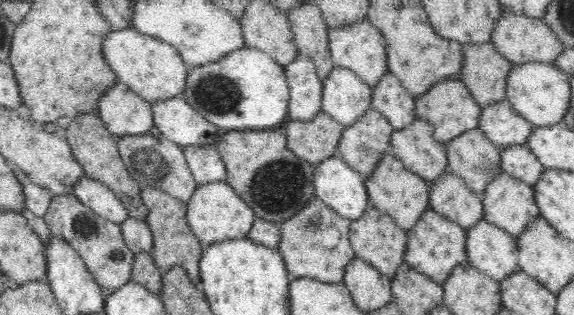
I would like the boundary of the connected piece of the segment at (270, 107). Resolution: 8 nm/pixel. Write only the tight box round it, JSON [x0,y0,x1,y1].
[182,45,289,132]

